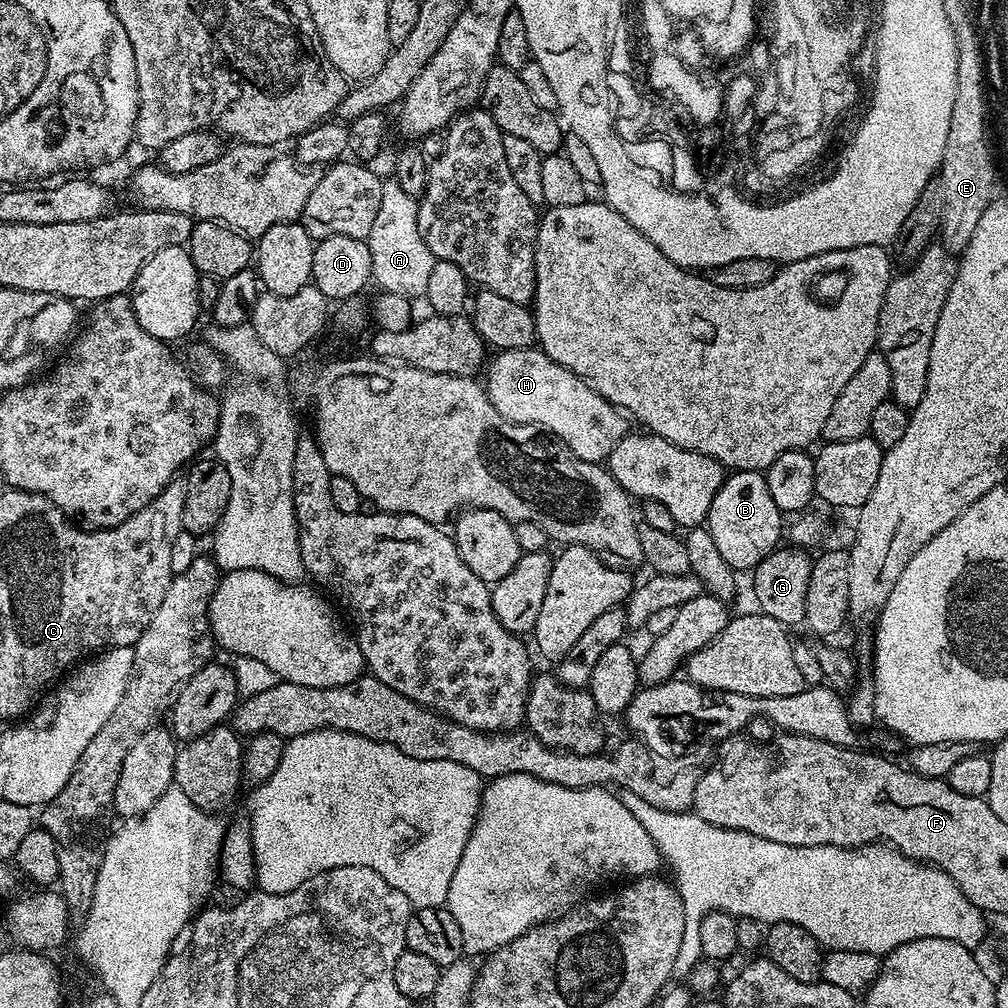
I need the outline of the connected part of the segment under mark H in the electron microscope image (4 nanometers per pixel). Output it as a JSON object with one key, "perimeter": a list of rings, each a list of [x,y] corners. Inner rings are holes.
{"perimeter":[[[539,347],[500,350],[495,355],[493,360],[491,357],[486,368],[486,373],[488,372],[486,387],[490,402],[494,402],[494,410],[498,410],[502,418],[510,422],[534,424],[538,428],[543,428],[545,432],[566,445],[575,456],[591,464],[607,461],[610,450],[618,446],[623,436],[629,435],[630,420],[625,413],[606,398],[602,398],[602,394],[598,394],[585,380],[578,378],[578,374],[566,370],[566,366],[558,366],[558,362],[551,360],[545,352],[540,351]]]}

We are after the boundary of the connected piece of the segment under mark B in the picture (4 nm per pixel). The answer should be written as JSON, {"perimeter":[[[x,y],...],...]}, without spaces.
{"perimeter":[[[733,471],[725,475],[718,494],[714,494],[714,502],[710,502],[706,527],[722,558],[726,558],[737,573],[744,574],[758,567],[762,558],[770,555],[781,543],[780,531],[786,528],[784,520],[778,506],[774,506],[774,497],[770,495],[770,486],[766,486],[764,472]]]}

